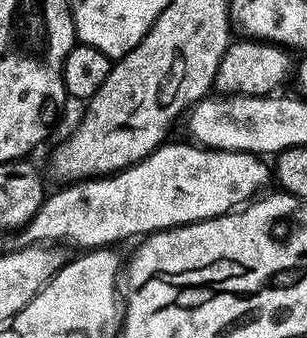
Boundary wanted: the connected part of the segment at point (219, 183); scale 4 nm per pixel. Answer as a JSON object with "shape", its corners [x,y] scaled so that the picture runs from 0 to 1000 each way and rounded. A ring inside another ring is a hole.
{"shape":[[[609,417],[564,420],[541,420],[502,459],[482,459],[463,482],[446,482],[384,518],[212,547],[195,556],[202,565],[186,565],[176,577],[169,568],[127,618],[124,636],[65,686],[68,719],[212,725],[199,719],[225,716],[238,731],[264,731],[251,737],[355,737],[381,725],[368,719],[433,707],[443,695],[482,701],[511,695],[521,683],[560,683],[567,672],[606,672],[625,660],[762,633],[866,562],[860,553],[873,547],[876,524],[883,536],[879,497],[873,506],[840,462],[795,459],[775,447],[684,447],[678,435],[625,429]]]}

